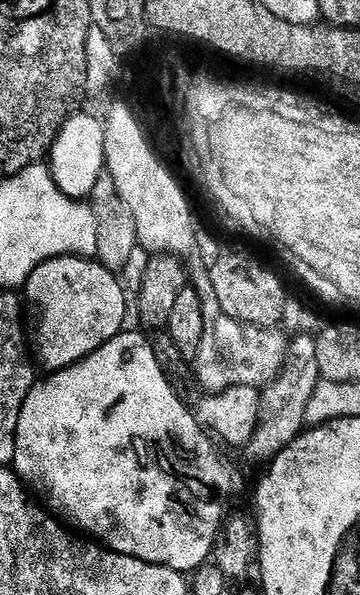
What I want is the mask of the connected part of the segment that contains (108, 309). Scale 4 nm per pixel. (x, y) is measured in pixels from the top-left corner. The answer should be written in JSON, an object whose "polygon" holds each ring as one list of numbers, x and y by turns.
{"polygon":[[74,255,55,257,52,260,48,260,46,263,37,265,35,271,33,271,28,277,24,284,24,295,31,316,33,313,33,315,36,317,36,337,34,333,34,351,37,362,42,367,44,365,48,369,46,370,47,372,53,373,58,370,68,369,77,362,84,360,85,357,88,357,95,350,100,349,101,346,103,346,110,339,116,337,117,334,123,332,123,329,125,328,124,323,126,321,126,315,128,313,128,301,126,299,126,293,116,277,117,274,115,272,112,272,110,269,106,268,97,260,85,257,76,257]]}

